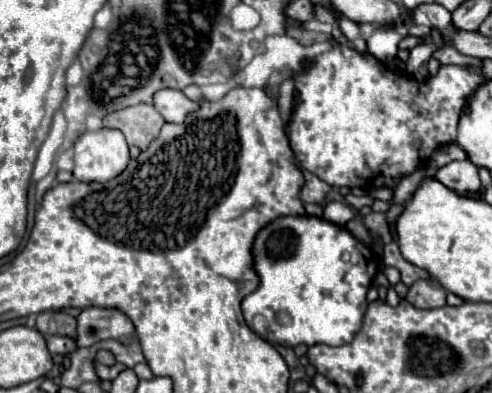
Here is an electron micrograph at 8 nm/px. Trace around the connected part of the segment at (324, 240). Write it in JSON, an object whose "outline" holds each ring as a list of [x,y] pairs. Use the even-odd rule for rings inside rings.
{"outline":[[[282,216],[268,222],[254,238],[252,244],[252,262],[254,272],[260,278],[258,288],[242,300],[242,314],[250,328],[254,328],[252,320],[256,314],[264,316],[268,322],[266,328],[266,342],[280,344],[284,348],[294,348],[298,344],[328,344],[328,346],[342,346],[352,342],[354,334],[362,328],[362,318],[366,312],[366,292],[368,286],[378,272],[377,257],[358,242],[346,228],[340,228],[324,218],[316,216]],[[288,238],[294,244],[292,256],[288,258]]]}

